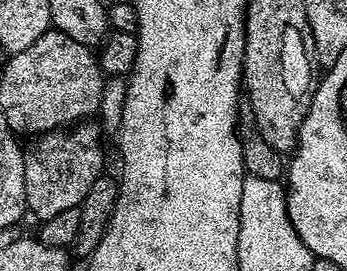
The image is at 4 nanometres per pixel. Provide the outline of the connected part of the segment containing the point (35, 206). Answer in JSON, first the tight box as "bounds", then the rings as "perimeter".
{"bounds":[23,122,104,222],"perimeter":[[[80,122],[74,125],[74,127],[72,127],[70,130],[45,132],[42,136],[30,141],[31,149],[28,147],[23,153],[23,161],[25,162],[25,198],[27,199],[27,212],[30,213],[30,215],[35,215],[37,218],[36,221],[42,222],[44,220],[48,220],[49,218],[53,218],[53,214],[61,214],[63,211],[69,210],[70,208],[78,208],[79,204],[85,198],[85,194],[89,194],[89,186],[93,186],[93,182],[97,182],[97,178],[104,171],[104,168],[103,148],[101,145],[99,145],[100,129],[98,127],[96,128],[97,129],[91,125],[91,122]]]}

